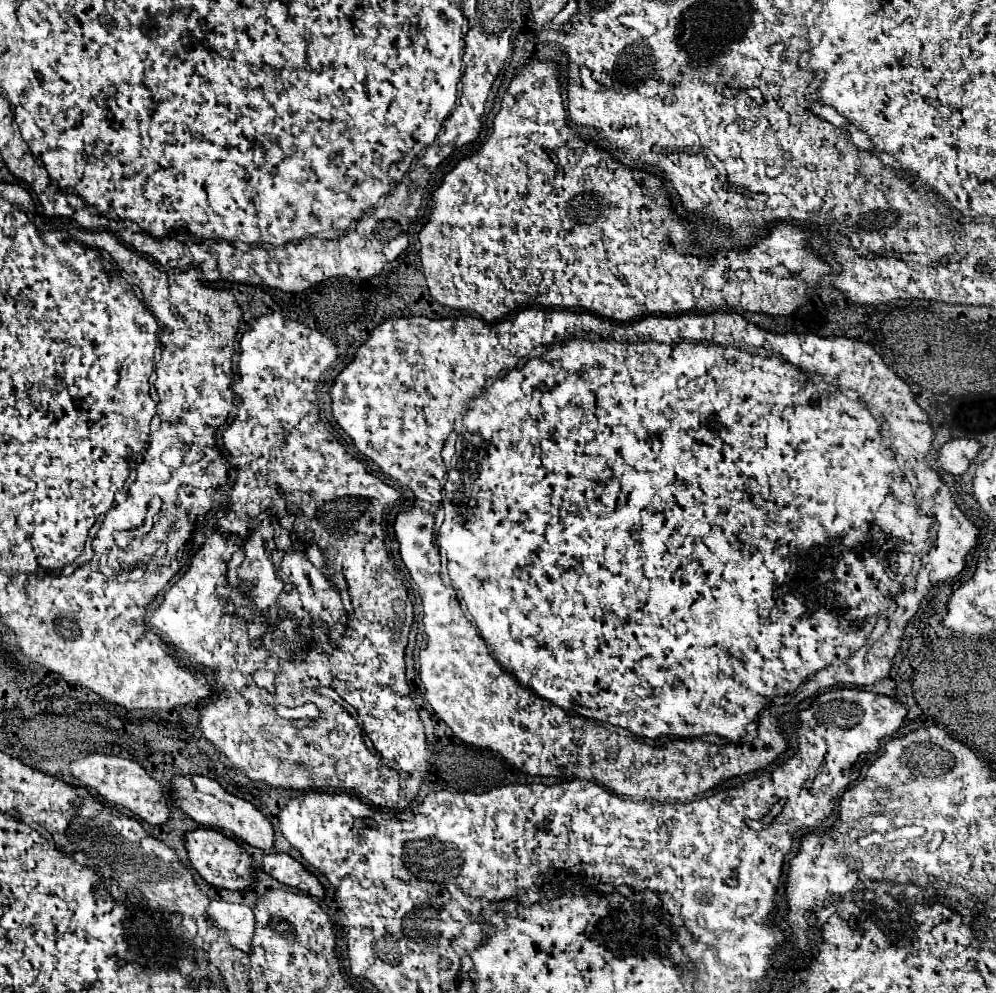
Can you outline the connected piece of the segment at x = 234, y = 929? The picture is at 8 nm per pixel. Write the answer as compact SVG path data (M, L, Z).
M210 901L206 915L212 925L218 927L230 941L232 947L248 953L254 933L254 913L248 905L226 903L226 901Z

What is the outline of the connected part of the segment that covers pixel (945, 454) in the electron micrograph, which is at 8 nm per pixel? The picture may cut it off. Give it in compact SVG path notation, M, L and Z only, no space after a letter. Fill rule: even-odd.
M958 439L958 441L948 441L948 445L940 447L938 451L938 463L944 471L952 475L960 475L968 469L970 461L978 453L978 443L972 439Z

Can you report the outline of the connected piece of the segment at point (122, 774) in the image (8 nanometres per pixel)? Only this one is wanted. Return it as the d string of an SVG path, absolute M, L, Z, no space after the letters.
M92 753L82 759L70 761L68 771L70 771L70 777L76 779L90 793L100 795L110 805L122 805L122 807L130 809L134 815L148 821L150 825L162 825L170 817L170 811L168 811L164 795L162 795L162 785L158 781L154 781L138 763L134 763L130 759Z

